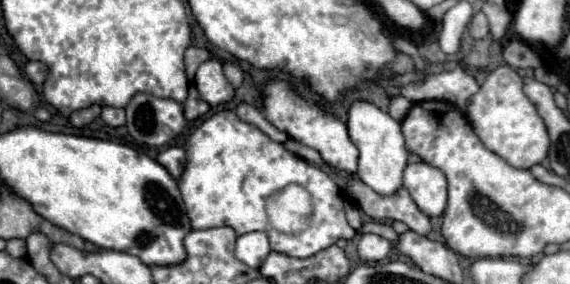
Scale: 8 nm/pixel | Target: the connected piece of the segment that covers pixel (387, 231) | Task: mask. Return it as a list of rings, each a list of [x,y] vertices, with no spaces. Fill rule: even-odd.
[[[376,221],[366,223],[366,225],[360,229],[360,233],[376,233],[376,235],[388,239],[390,243],[396,243],[396,241],[398,241],[398,233],[396,233],[390,225],[386,225],[386,223],[376,223]]]

